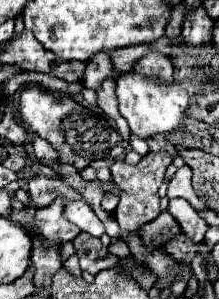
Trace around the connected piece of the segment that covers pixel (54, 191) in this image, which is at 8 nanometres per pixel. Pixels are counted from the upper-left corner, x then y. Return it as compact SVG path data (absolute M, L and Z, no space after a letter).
M46 175L32 177L28 181L28 195L30 195L30 199L32 199L32 203L34 203L36 209L46 207L50 201L54 201L56 197L62 197L62 195L66 199L72 199L72 201L78 201L78 199L84 201L82 193L76 191L76 189L72 189L64 181L64 177L60 177L60 175L56 175L56 177L46 177Z

